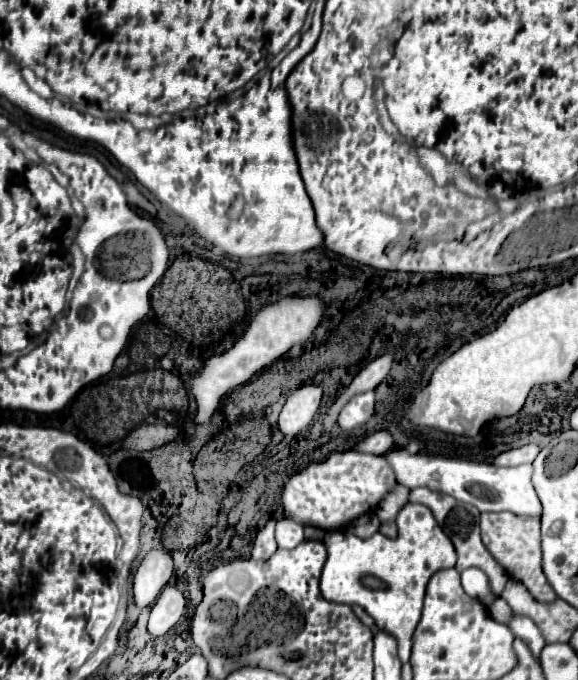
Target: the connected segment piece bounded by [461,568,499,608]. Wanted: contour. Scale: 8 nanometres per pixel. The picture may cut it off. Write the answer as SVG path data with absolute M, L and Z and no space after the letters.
M467 568L461 572L461 584L463 584L463 590L479 600L485 608L491 608L491 604L499 598L497 594L493 594L491 590L491 584L489 584L489 578L485 576L483 570L477 570L477 568Z

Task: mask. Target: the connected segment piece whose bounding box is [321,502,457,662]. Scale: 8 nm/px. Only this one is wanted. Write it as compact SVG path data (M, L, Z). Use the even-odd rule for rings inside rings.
M407 502L397 514L397 538L391 540L381 532L369 538L359 538L347 530L333 530L325 534L327 562L321 576L321 592L329 602L357 604L377 624L379 630L397 640L397 654L401 662L409 662L413 630L421 618L425 586L429 578L441 568L453 568L457 552L447 534L437 526L433 512L427 506ZM365 576L379 578L385 588L369 588L363 584Z

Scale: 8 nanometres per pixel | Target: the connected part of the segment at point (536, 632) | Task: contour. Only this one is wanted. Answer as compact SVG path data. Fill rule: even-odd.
M511 612L511 616L505 622L505 626L513 632L515 638L523 640L529 646L531 654L535 656L535 660L539 660L539 654L541 654L541 650L545 646L545 638L543 638L541 630L537 628L537 624L529 616L523 616L519 612Z

